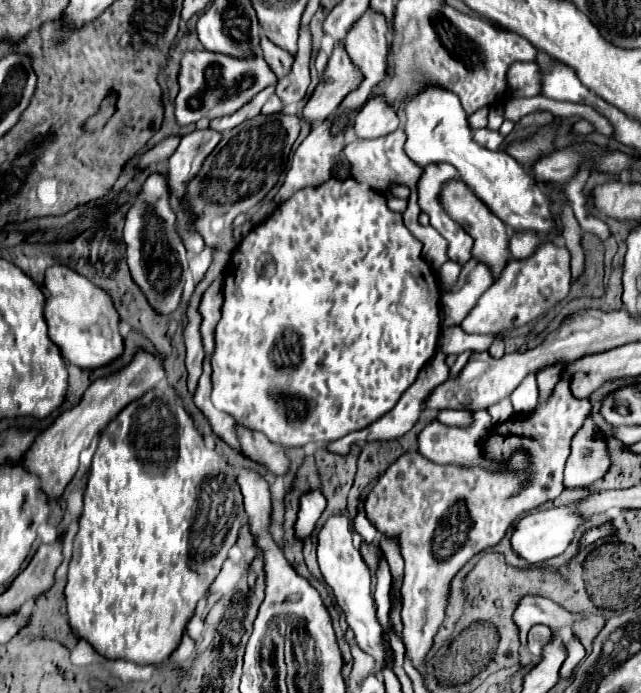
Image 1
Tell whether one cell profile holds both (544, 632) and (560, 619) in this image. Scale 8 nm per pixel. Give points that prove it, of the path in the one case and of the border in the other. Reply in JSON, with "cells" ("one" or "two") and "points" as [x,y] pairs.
{"cells":"two","points":[[535,661],[534,657],[530,655],[529,651],[527,651],[529,630],[536,625],[545,625],[548,626],[552,630],[552,632]]}

